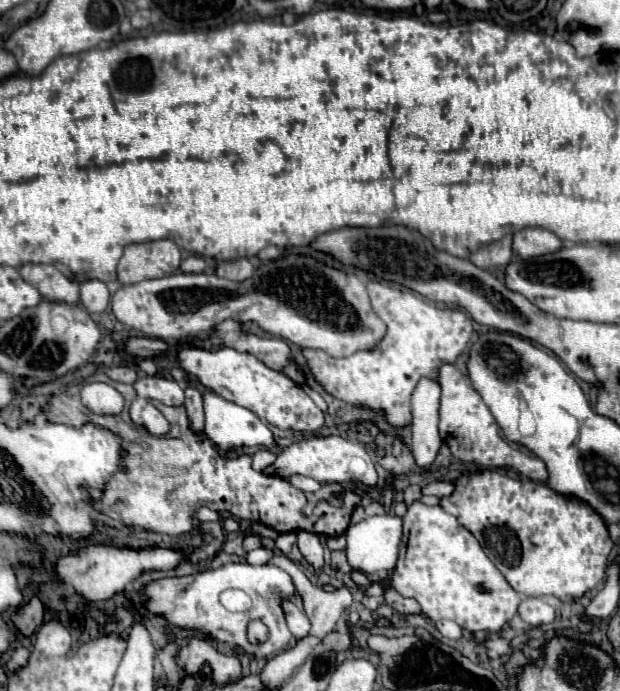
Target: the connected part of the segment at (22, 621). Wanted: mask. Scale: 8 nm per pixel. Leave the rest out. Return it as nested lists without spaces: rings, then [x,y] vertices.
[[[32,598],[12,616],[12,622],[16,624],[18,632],[22,632],[24,636],[30,636],[42,624],[42,618],[44,618],[44,606],[38,598]]]

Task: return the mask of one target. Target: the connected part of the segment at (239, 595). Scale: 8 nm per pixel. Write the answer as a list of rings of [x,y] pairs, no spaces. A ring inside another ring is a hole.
[[[226,590],[222,596],[220,596],[220,602],[232,610],[232,612],[244,612],[250,608],[252,600],[248,594],[244,594],[242,590]]]

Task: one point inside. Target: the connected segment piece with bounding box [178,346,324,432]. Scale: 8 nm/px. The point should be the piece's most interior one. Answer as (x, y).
(239, 377)

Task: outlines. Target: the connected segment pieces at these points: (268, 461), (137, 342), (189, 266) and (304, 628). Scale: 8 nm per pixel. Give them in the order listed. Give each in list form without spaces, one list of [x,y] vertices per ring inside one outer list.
[[[260,449],[252,456],[252,466],[255,470],[262,471],[275,462],[276,456],[267,449]]]
[[[130,338],[126,342],[126,350],[132,356],[140,356],[140,358],[150,358],[154,354],[162,354],[166,352],[170,346],[162,340],[148,340],[148,338]]]
[[[188,256],[182,260],[180,266],[182,272],[202,272],[204,270],[204,260],[200,256]]]
[[[284,600],[282,606],[284,606],[284,612],[286,612],[288,628],[290,628],[290,632],[294,634],[294,638],[296,638],[296,640],[302,640],[304,636],[308,636],[308,632],[310,632],[310,620],[308,620],[308,616],[300,610],[300,606],[294,604],[292,600]]]

